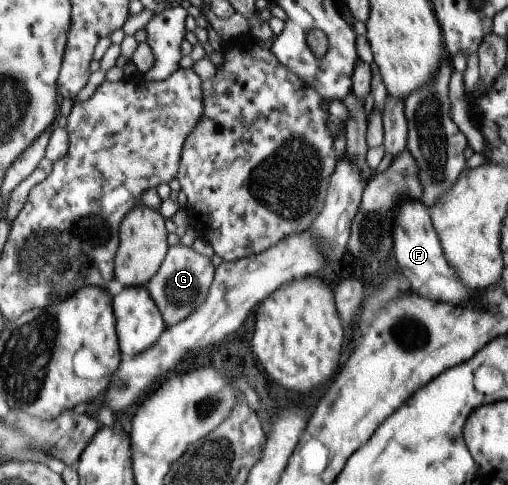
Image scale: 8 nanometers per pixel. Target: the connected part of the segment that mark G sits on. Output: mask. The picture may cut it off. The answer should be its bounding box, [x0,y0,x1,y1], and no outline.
[145,243,215,327]

